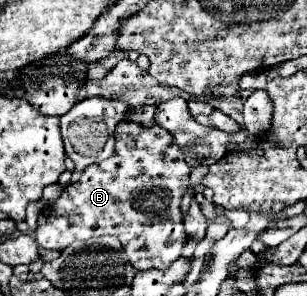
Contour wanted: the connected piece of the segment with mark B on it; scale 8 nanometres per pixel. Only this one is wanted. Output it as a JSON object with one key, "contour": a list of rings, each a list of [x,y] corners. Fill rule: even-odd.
{"contour":[[[123,119],[115,127],[115,151],[109,159],[95,163],[83,169],[81,179],[71,183],[63,189],[61,197],[41,211],[39,223],[35,229],[35,239],[43,249],[65,249],[73,241],[87,241],[91,237],[101,235],[115,235],[129,261],[135,269],[167,269],[181,253],[187,233],[183,229],[183,215],[181,215],[181,199],[189,187],[189,165],[183,159],[175,137],[163,129],[161,125],[143,127],[129,119]],[[171,221],[173,225],[147,225],[147,223],[163,223]]]}

